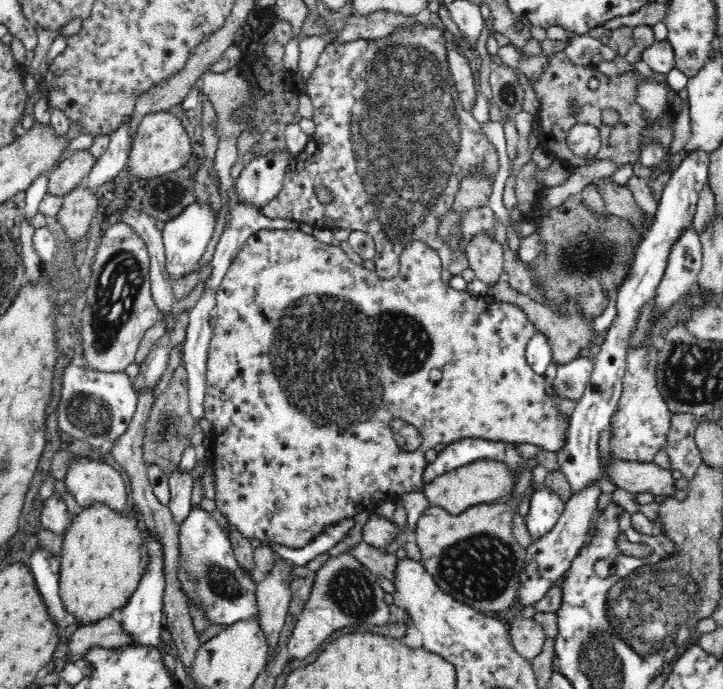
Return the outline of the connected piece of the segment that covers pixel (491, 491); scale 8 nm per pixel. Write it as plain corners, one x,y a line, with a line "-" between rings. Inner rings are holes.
478,460
425,482
421,493
428,499
430,506
443,508
448,514
456,516
477,504
490,504
507,499
517,480
518,478
513,478
501,462

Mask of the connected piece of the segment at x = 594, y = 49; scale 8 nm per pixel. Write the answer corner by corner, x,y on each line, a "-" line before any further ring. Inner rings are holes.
577,34
570,38
564,52
574,64
596,66
602,60
612,60
616,54
608,45
602,45
599,39
589,34

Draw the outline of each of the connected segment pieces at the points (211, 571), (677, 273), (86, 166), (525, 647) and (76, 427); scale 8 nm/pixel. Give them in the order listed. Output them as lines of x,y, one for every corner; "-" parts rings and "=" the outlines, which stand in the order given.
191,508
186,522
180,526
180,570
178,579
186,598
196,601
215,624
259,621
256,601
258,577
252,577
236,559
232,545
214,517
200,508
=
690,226
672,246
668,268
654,297
656,317
698,282
702,266
701,254
699,235
694,233
=
80,150
66,158
58,168
50,171
48,191
56,196
64,196
81,184
97,159
89,150
=
519,619
509,628
514,649
530,662
543,651
547,640
543,627
535,620
=
70,363
68,366
66,365
64,368
62,398
59,403
60,410
58,410
59,427
70,436
88,442
94,449
100,449
104,444
113,444
128,430
128,424
133,420
137,410
137,390
134,388
133,382
130,381
131,378
124,370
96,372
95,370
87,370
85,365
73,367

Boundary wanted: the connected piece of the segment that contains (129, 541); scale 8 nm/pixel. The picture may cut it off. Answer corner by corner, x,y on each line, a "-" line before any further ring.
96,501
72,516
63,535
60,598
82,624
110,617
129,601
143,576
143,544
135,513
116,511

